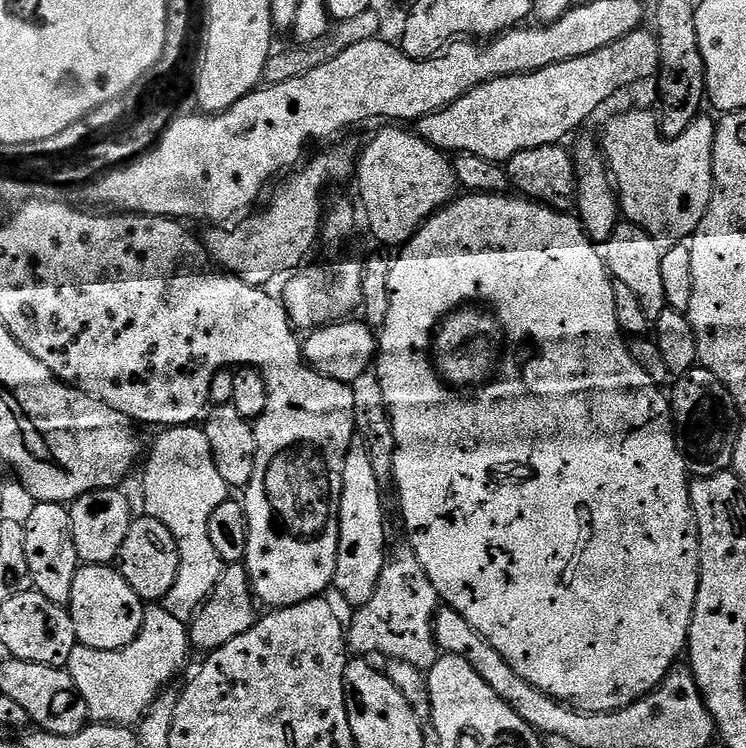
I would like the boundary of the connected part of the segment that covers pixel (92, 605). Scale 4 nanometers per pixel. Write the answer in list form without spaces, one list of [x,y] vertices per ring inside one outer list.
[[[84,564],[74,574],[70,611],[77,641],[94,650],[122,650],[138,638],[144,625],[145,601],[134,594],[130,582],[107,564]]]

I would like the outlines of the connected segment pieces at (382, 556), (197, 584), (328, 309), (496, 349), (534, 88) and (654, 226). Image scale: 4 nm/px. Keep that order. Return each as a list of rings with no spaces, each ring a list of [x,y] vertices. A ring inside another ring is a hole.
[[[356,438],[353,439],[350,450],[346,454],[346,466],[342,466],[342,502],[340,503],[340,537],[338,538],[338,566],[336,567],[336,579],[334,581],[335,591],[340,591],[340,596],[346,603],[352,604],[351,606],[359,606],[370,602],[370,598],[374,594],[374,590],[378,586],[378,578],[382,574],[386,563],[386,551],[384,547],[387,546],[388,540],[384,537],[384,496],[380,493],[382,482],[378,478],[378,474],[374,474],[374,465],[370,463],[370,450],[363,440]]]
[[[179,424],[176,428],[166,428],[161,436],[152,444],[152,453],[143,461],[144,464],[144,508],[143,515],[154,518],[174,534],[174,542],[178,546],[178,578],[174,578],[174,586],[170,594],[162,601],[162,606],[174,614],[174,618],[188,622],[200,611],[209,594],[218,586],[218,578],[225,570],[224,559],[214,550],[210,542],[210,517],[222,502],[230,499],[230,489],[222,482],[222,474],[218,474],[218,466],[214,466],[214,458],[210,450],[210,441],[206,439],[203,427],[196,424]]]
[[[359,259],[344,260],[341,264],[334,265],[332,272],[328,268],[308,267],[301,267],[283,281],[285,284],[282,303],[284,309],[288,311],[288,319],[292,321],[293,328],[297,330],[324,328],[327,324],[349,319],[355,313],[352,311],[355,308],[357,311],[361,307],[364,265]]]
[[[464,194],[464,197],[462,197],[462,196],[463,196],[463,195],[461,195],[461,196],[460,196],[460,197],[459,197],[459,198],[456,198],[456,199],[453,199],[453,201],[452,201],[452,203],[450,203],[450,204],[447,204],[447,205],[446,205],[446,207],[445,207],[445,208],[442,208],[442,209],[440,209],[440,211],[438,211],[438,212],[436,212],[436,213],[434,213],[434,214],[433,214],[433,216],[432,216],[432,217],[431,217],[431,218],[429,218],[429,220],[427,220],[427,222],[425,222],[425,224],[422,224],[422,225],[420,225],[420,227],[419,227],[419,228],[417,228],[417,229],[416,229],[416,233],[414,233],[414,235],[412,235],[412,237],[410,237],[410,238],[409,238],[409,239],[408,239],[408,243],[407,243],[407,244],[405,244],[405,245],[403,245],[403,248],[402,248],[402,251],[401,251],[401,252],[404,252],[404,253],[402,253],[402,254],[401,254],[401,256],[400,256],[400,257],[399,257],[399,256],[398,256],[398,255],[397,255],[397,256],[396,256],[396,257],[395,257],[395,259],[393,259],[393,261],[392,261],[392,269],[391,269],[391,270],[390,270],[390,314],[386,314],[386,326],[385,326],[385,327],[384,327],[384,328],[381,328],[381,329],[379,329],[379,332],[378,332],[378,355],[377,355],[377,357],[376,357],[376,363],[375,363],[375,365],[374,365],[374,371],[375,371],[375,374],[376,374],[376,377],[377,377],[377,378],[378,378],[378,382],[382,382],[382,398],[386,398],[386,406],[387,406],[387,407],[388,407],[388,413],[389,413],[389,414],[390,414],[390,418],[391,418],[391,419],[392,419],[392,429],[393,429],[393,430],[394,430],[394,442],[395,442],[395,443],[396,443],[396,453],[395,453],[395,454],[394,454],[394,466],[393,466],[393,467],[392,467],[392,480],[393,480],[393,481],[394,481],[394,485],[395,485],[395,484],[396,484],[396,488],[397,488],[397,490],[398,490],[398,491],[400,491],[400,512],[401,512],[401,514],[402,514],[402,515],[404,515],[404,528],[405,528],[405,530],[406,530],[406,531],[408,531],[408,540],[409,540],[409,541],[408,541],[408,540],[407,540],[407,543],[408,543],[408,544],[409,544],[409,545],[410,545],[410,547],[411,547],[411,550],[412,550],[412,553],[413,553],[413,554],[414,554],[414,555],[415,555],[415,556],[416,556],[416,557],[417,557],[417,558],[418,558],[418,562],[422,562],[422,570],[426,570],[426,578],[430,578],[430,582],[431,582],[431,583],[432,583],[432,585],[433,585],[433,586],[434,586],[434,590],[435,590],[435,591],[436,591],[436,594],[437,594],[437,597],[439,597],[439,599],[440,599],[440,600],[441,600],[441,601],[443,601],[443,603],[444,603],[444,604],[445,604],[445,605],[447,605],[447,607],[450,607],[450,608],[453,608],[453,610],[455,610],[455,611],[456,611],[456,612],[457,612],[457,613],[458,613],[458,614],[462,614],[462,618],[466,618],[466,622],[470,622],[470,626],[474,626],[474,630],[478,630],[478,634],[482,634],[482,638],[486,638],[486,639],[487,639],[487,640],[488,640],[488,641],[489,641],[489,642],[490,642],[490,646],[494,646],[494,650],[498,650],[498,654],[502,654],[502,658],[506,658],[506,662],[510,662],[510,666],[511,666],[511,667],[512,667],[512,669],[513,669],[513,670],[514,670],[514,674],[518,674],[518,675],[520,675],[520,677],[522,677],[522,678],[526,678],[526,682],[530,682],[530,686],[534,686],[534,687],[535,687],[535,688],[537,688],[537,689],[538,689],[538,690],[542,690],[542,694],[546,694],[546,695],[547,695],[547,696],[549,696],[549,697],[550,697],[550,698],[554,698],[554,699],[555,699],[555,700],[558,700],[558,701],[560,701],[560,703],[561,703],[561,704],[566,704],[566,705],[568,705],[568,707],[570,707],[570,708],[575,708],[575,709],[576,709],[576,711],[578,711],[578,712],[617,712],[617,711],[618,711],[618,710],[622,710],[622,709],[623,709],[623,708],[628,708],[628,707],[629,707],[629,706],[630,706],[630,705],[631,705],[631,704],[633,704],[633,703],[634,703],[634,702],[638,702],[638,701],[639,701],[639,700],[641,700],[641,698],[643,698],[643,697],[644,697],[644,696],[649,696],[649,694],[650,694],[650,693],[651,693],[651,692],[652,692],[652,691],[654,691],[654,689],[655,689],[655,688],[657,688],[657,687],[658,687],[658,685],[659,685],[659,684],[660,684],[660,683],[662,683],[662,682],[663,682],[663,680],[664,680],[664,679],[665,679],[665,678],[667,678],[667,676],[668,676],[668,674],[669,674],[669,672],[671,672],[671,671],[673,671],[673,669],[675,669],[675,668],[676,668],[676,667],[677,667],[677,664],[678,664],[678,661],[676,661],[676,659],[678,659],[678,658],[679,658],[679,656],[680,656],[680,659],[681,659],[681,657],[683,657],[683,656],[684,656],[684,655],[685,655],[685,652],[686,652],[686,649],[687,649],[687,646],[688,646],[688,631],[689,631],[689,630],[690,630],[690,622],[691,622],[691,621],[692,621],[692,615],[693,615],[693,614],[694,614],[694,606],[695,606],[695,605],[696,605],[696,595],[697,595],[697,594],[698,594],[698,582],[699,582],[699,581],[700,581],[700,535],[699,535],[699,534],[698,534],[698,526],[697,526],[697,525],[696,525],[696,515],[695,515],[695,514],[694,514],[694,510],[693,510],[693,509],[692,509],[692,503],[691,503],[691,502],[690,502],[690,494],[689,494],[689,493],[688,493],[688,490],[689,490],[689,487],[690,487],[690,473],[689,473],[689,471],[688,471],[688,468],[687,468],[687,466],[686,466],[686,465],[684,465],[684,459],[683,459],[683,458],[682,458],[682,454],[681,454],[681,453],[680,453],[680,447],[679,447],[679,446],[678,446],[678,442],[677,442],[677,441],[676,441],[676,430],[675,430],[675,427],[674,427],[674,425],[673,425],[673,422],[672,422],[672,406],[671,406],[671,403],[670,403],[670,400],[669,400],[669,397],[668,397],[668,396],[667,396],[667,395],[665,395],[665,393],[664,393],[664,396],[663,396],[663,394],[662,394],[662,393],[660,393],[660,392],[663,392],[663,391],[662,391],[662,388],[661,388],[661,385],[658,385],[658,384],[656,384],[656,383],[655,383],[655,382],[654,382],[654,378],[650,378],[650,377],[649,377],[649,376],[648,376],[648,375],[647,375],[647,374],[646,374],[646,370],[642,370],[642,366],[638,366],[638,362],[634,362],[634,358],[633,358],[633,357],[632,357],[632,350],[631,350],[631,347],[629,347],[629,345],[628,345],[628,344],[627,344],[627,343],[626,343],[626,336],[625,336],[625,333],[623,333],[623,332],[621,332],[621,330],[620,330],[620,323],[619,323],[619,322],[618,322],[618,318],[617,318],[617,317],[616,317],[616,307],[615,307],[615,306],[614,306],[614,280],[613,280],[613,277],[612,277],[612,276],[611,276],[611,275],[610,275],[610,273],[609,273],[609,271],[608,271],[608,267],[607,267],[607,266],[606,266],[606,265],[604,265],[604,258],[603,258],[603,255],[602,255],[602,252],[601,252],[601,249],[600,249],[600,248],[599,248],[599,247],[597,247],[597,245],[596,245],[596,244],[595,244],[595,243],[594,243],[594,242],[593,242],[593,241],[592,241],[592,239],[591,239],[591,238],[589,238],[589,237],[588,237],[588,233],[587,233],[587,232],[585,232],[585,230],[584,230],[584,226],[583,226],[583,224],[581,224],[581,223],[580,223],[580,221],[579,221],[579,219],[577,219],[577,217],[576,217],[576,216],[575,216],[575,215],[572,215],[572,214],[569,214],[569,213],[566,213],[566,212],[555,212],[555,211],[554,211],[554,209],[553,209],[553,208],[548,208],[548,207],[546,207],[546,206],[545,206],[545,205],[544,205],[544,204],[538,204],[538,203],[536,203],[536,201],[535,201],[535,200],[529,200],[529,199],[527,199],[527,198],[517,198],[517,197],[516,197],[516,196],[515,196],[515,195],[512,195],[512,194]],[[428,356],[433,356],[433,358],[434,358],[434,359],[436,359],[436,368],[437,368],[437,370],[438,370],[438,371],[440,371],[440,372],[500,372],[500,373],[498,373],[498,374],[497,374],[497,376],[496,376],[496,380],[492,380],[492,381],[490,381],[490,382],[489,382],[489,384],[484,384],[484,385],[482,385],[482,386],[481,386],[481,388],[480,388],[480,389],[478,389],[478,390],[477,390],[477,392],[472,392],[472,393],[470,393],[470,394],[469,394],[469,396],[459,396],[459,394],[458,394],[458,393],[456,393],[456,392],[452,392],[452,388],[451,388],[451,386],[450,386],[450,385],[448,385],[448,384],[443,384],[443,382],[442,382],[442,381],[440,381],[440,376],[439,376],[439,374],[438,374],[438,373],[436,373],[436,372],[435,372],[435,370],[434,370],[434,369],[432,369],[432,360],[431,360],[431,358],[430,358],[430,357],[428,357]]]
[[[644,26],[638,27],[626,34],[626,38],[618,38],[618,42],[610,42],[602,46],[602,50],[594,50],[594,54],[570,58],[570,62],[558,62],[537,72],[525,72],[523,76],[503,76],[497,80],[487,80],[453,104],[447,104],[445,108],[415,121],[414,131],[426,142],[430,142],[430,146],[445,154],[465,152],[497,162],[506,162],[514,158],[514,154],[522,154],[522,150],[534,150],[534,146],[560,144],[574,128],[582,127],[615,92],[620,92],[639,80],[648,80],[651,76],[653,79],[659,73],[660,42],[646,29]]]
[[[624,112],[621,116],[616,116],[604,128],[604,148],[602,147],[602,156],[606,161],[607,167],[610,169],[611,179],[614,181],[615,191],[618,193],[618,203],[623,219],[630,224],[636,224],[646,234],[650,234],[658,242],[684,242],[692,237],[698,230],[698,226],[702,222],[702,218],[706,214],[706,210],[712,201],[712,155],[714,154],[714,146],[716,145],[716,125],[715,119],[711,120],[707,114],[697,116],[696,121],[690,125],[687,130],[680,136],[667,137],[660,131],[660,122],[655,115],[652,116],[648,112]]]

